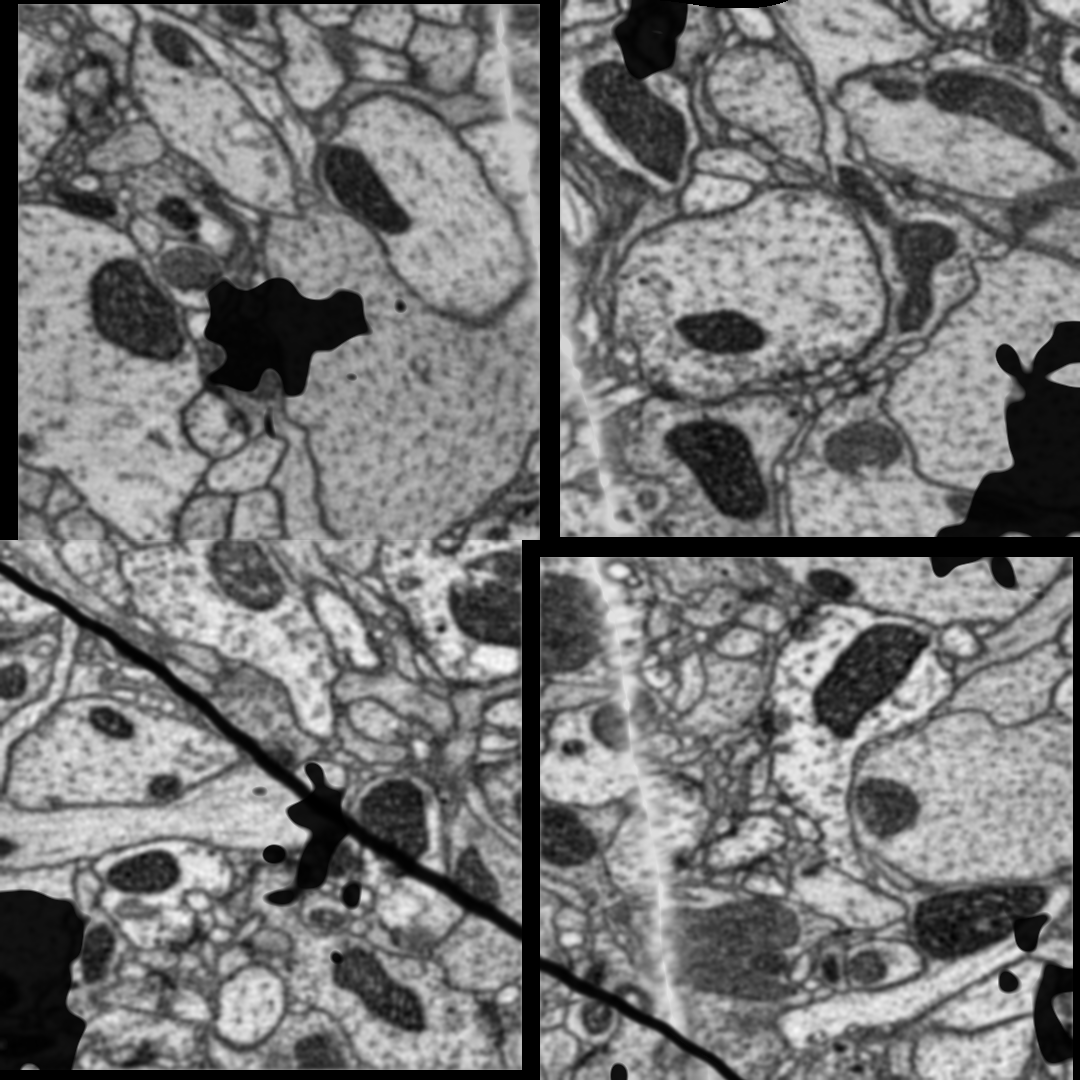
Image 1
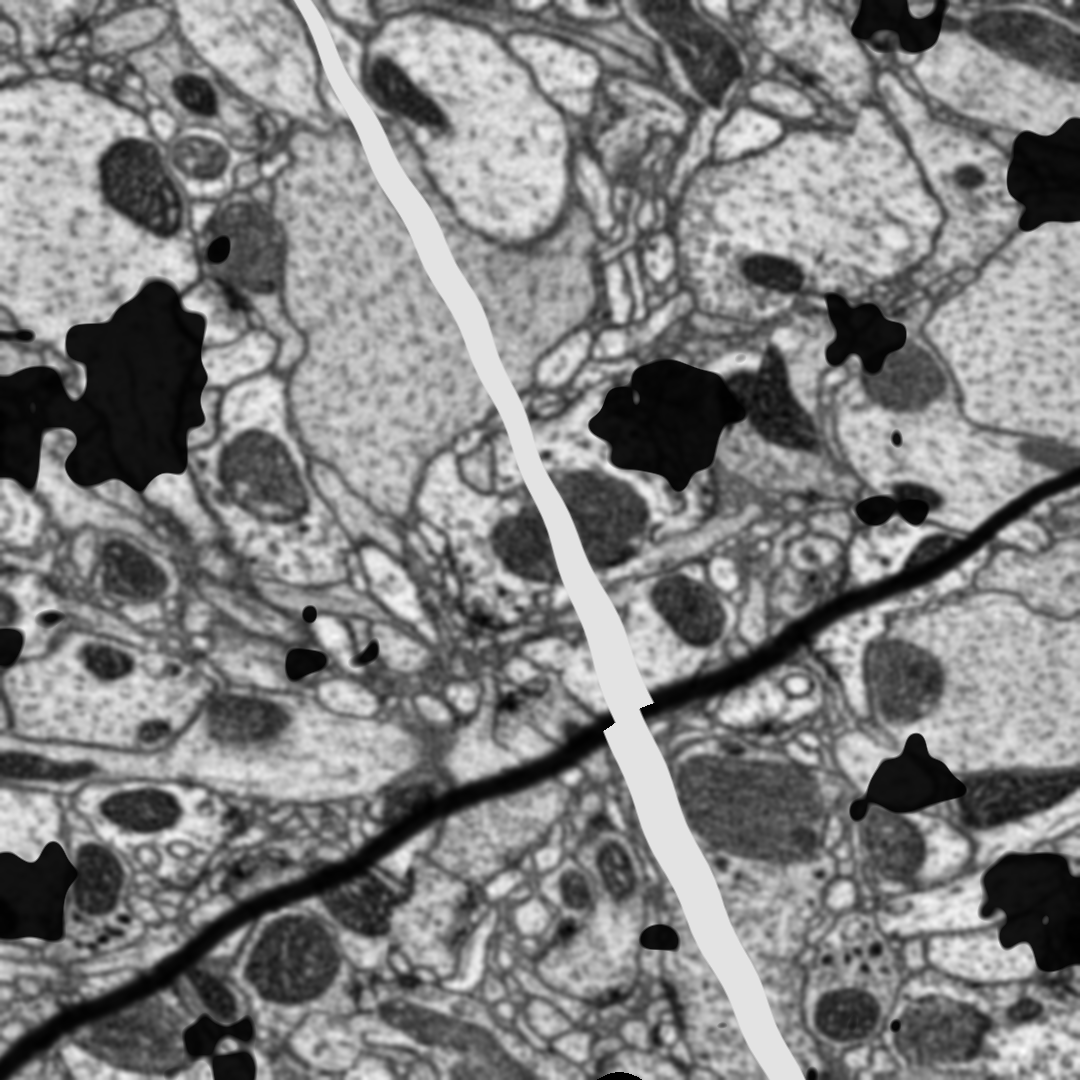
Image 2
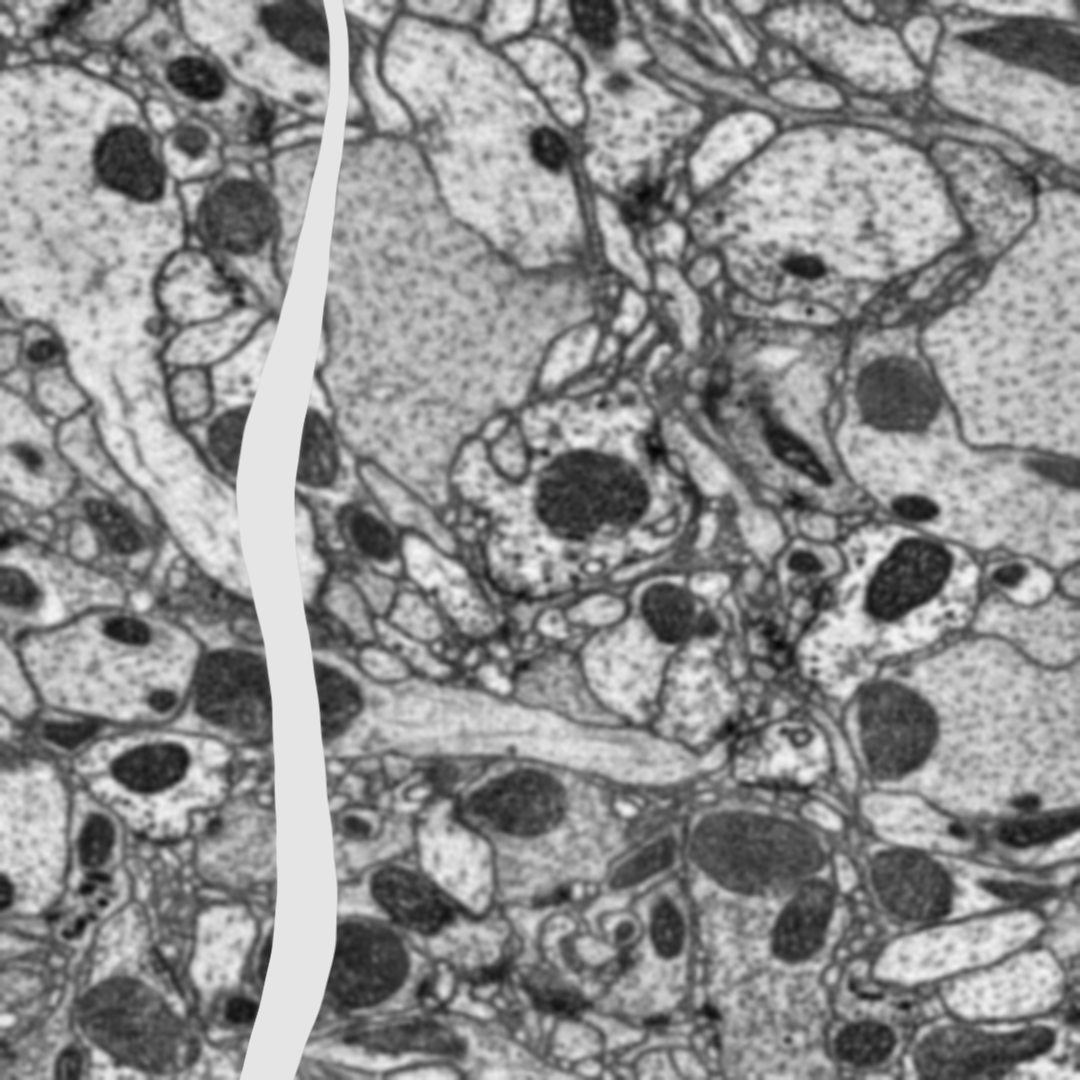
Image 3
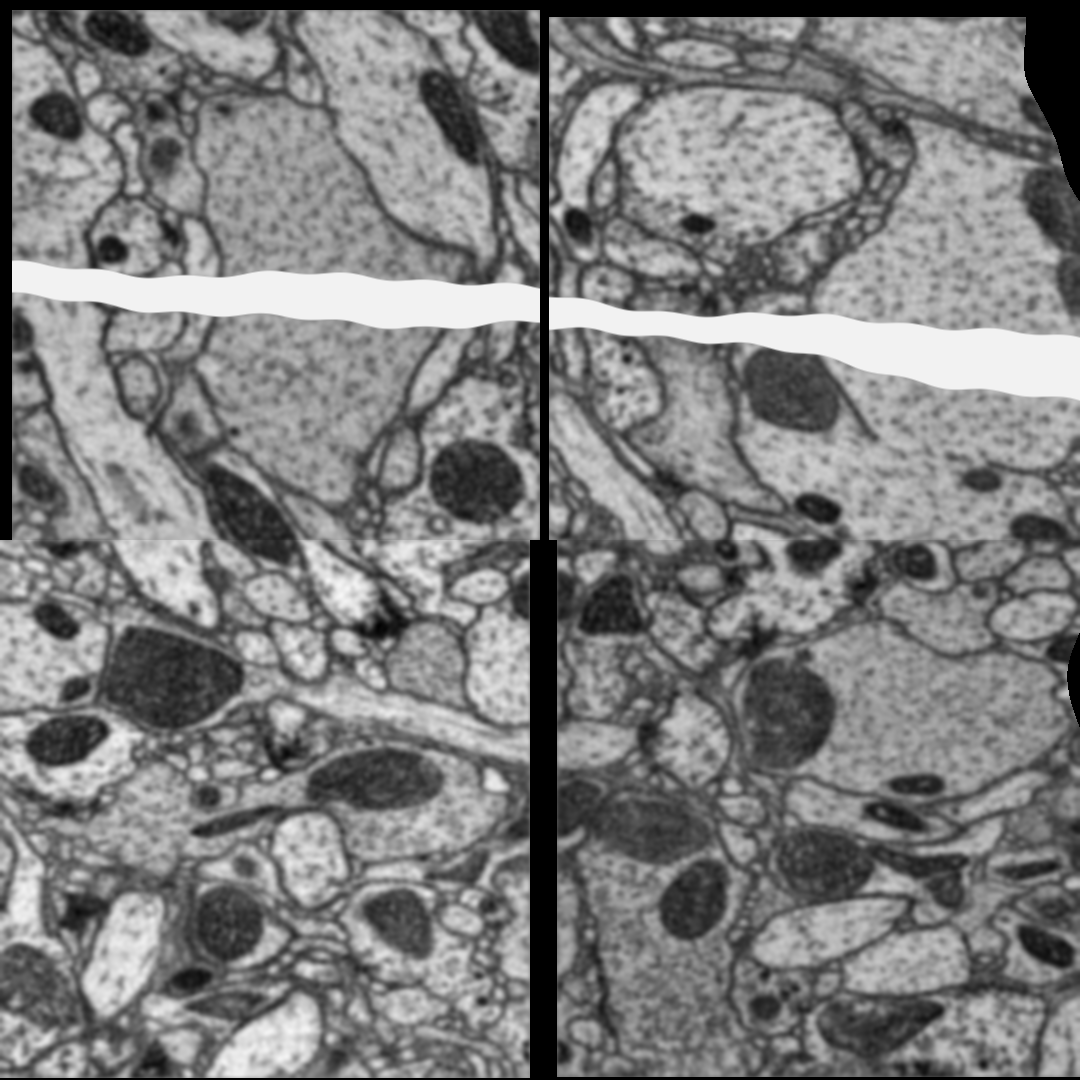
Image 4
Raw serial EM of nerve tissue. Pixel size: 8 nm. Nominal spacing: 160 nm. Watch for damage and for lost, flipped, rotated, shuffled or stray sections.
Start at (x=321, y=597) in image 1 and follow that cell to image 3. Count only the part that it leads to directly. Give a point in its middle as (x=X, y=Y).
(x=452, y=582)

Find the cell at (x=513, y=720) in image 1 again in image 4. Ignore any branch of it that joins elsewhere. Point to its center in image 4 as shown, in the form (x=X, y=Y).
(x=480, y=587)

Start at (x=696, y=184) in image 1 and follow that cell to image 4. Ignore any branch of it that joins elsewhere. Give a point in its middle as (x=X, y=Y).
(x=589, y=134)

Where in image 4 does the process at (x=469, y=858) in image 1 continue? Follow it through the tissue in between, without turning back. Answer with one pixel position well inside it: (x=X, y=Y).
(x=396, y=800)

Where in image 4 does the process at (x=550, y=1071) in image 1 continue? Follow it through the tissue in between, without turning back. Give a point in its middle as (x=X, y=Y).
(x=455, y=918)

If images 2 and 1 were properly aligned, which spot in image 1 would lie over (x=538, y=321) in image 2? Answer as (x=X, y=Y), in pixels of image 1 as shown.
(x=517, y=420)

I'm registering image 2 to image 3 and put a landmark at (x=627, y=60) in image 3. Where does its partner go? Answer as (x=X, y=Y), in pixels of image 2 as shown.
(x=634, y=60)

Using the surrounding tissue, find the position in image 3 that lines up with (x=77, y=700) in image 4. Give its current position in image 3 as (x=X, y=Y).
(x=170, y=722)

